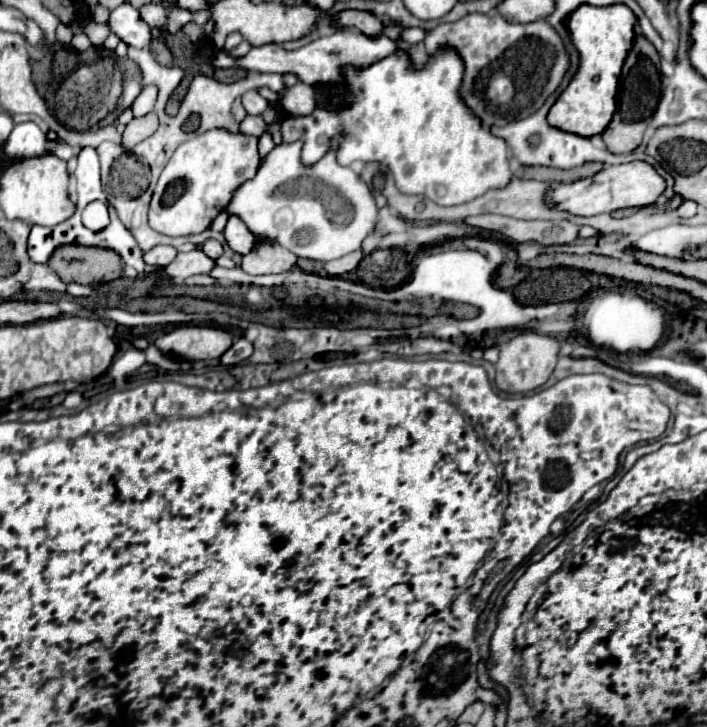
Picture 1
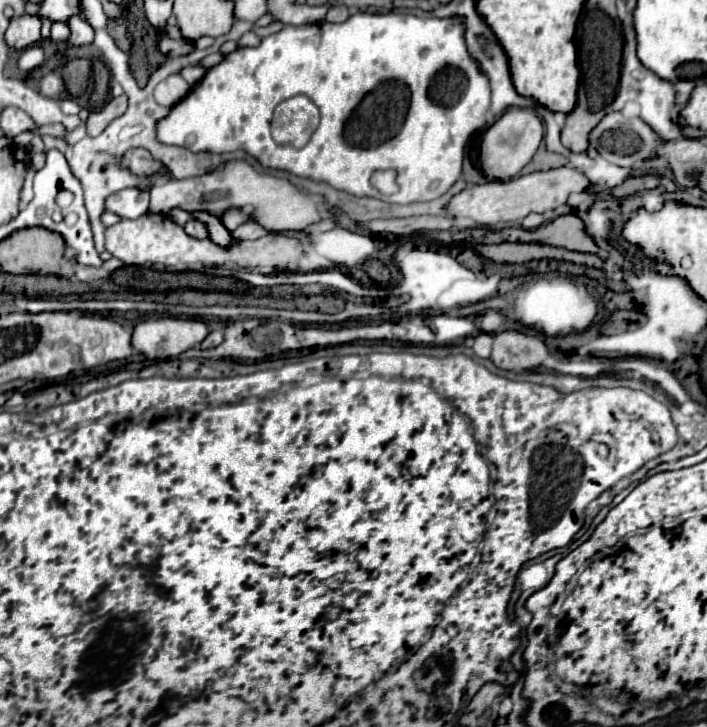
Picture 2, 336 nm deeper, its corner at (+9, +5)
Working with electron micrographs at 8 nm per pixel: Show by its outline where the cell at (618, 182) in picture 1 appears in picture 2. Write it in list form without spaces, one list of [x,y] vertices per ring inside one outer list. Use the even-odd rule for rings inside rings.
[[[560,167],[550,171],[528,173],[510,181],[490,181],[484,185],[468,185],[462,193],[452,197],[448,205],[448,213],[454,217],[474,219],[478,225],[498,225],[500,221],[520,221],[528,213],[546,213],[554,211],[560,205],[568,203],[570,193],[580,193],[592,187],[592,181],[576,167]]]

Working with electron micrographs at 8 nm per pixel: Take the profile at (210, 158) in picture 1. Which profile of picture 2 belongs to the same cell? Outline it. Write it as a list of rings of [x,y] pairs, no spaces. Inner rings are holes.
[[[124,189],[108,197],[106,209],[124,219],[138,219],[144,213],[148,213],[148,203],[150,203],[148,193],[138,193],[138,189]]]

